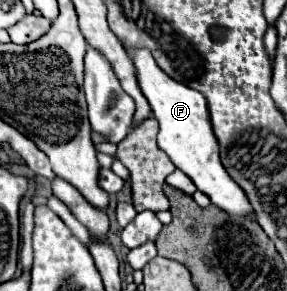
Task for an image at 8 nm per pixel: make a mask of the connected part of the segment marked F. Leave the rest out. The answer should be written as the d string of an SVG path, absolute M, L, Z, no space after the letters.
M124 46L124 50L128 52L128 56L134 62L138 88L146 96L146 100L152 108L152 116L160 124L158 146L168 154L168 158L174 162L176 168L180 168L186 176L192 178L196 188L200 192L204 192L212 200L214 206L226 210L228 214L240 214L240 216L254 214L252 206L248 204L244 190L228 176L228 172L224 170L224 166L220 162L218 140L212 132L210 114L208 114L208 108L206 108L206 98L200 92L172 80L154 62L152 52L148 48L128 48L128 46Z

